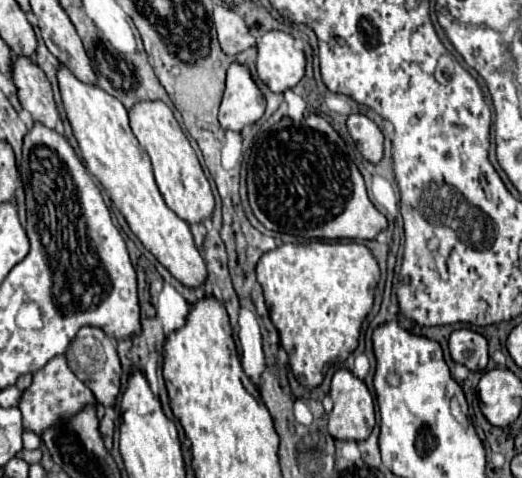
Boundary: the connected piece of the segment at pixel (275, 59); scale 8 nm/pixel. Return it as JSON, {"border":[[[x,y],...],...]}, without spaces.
{"border":[[[267,32],[257,42],[257,74],[271,92],[293,88],[305,74],[305,54],[287,32]]]}

